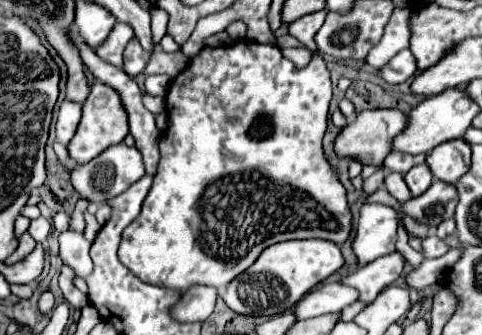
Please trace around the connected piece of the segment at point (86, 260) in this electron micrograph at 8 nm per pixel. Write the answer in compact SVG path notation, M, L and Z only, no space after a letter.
M63 232L59 234L59 248L63 264L69 266L75 276L85 278L89 270L93 270L93 262L89 256L89 242L79 232Z

